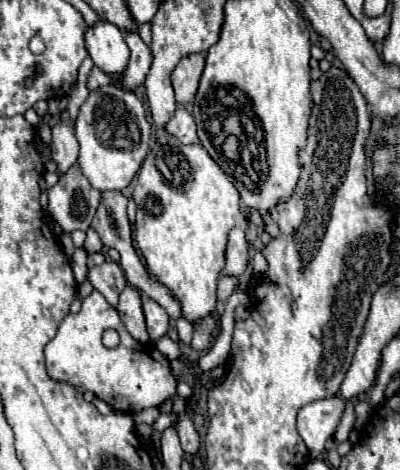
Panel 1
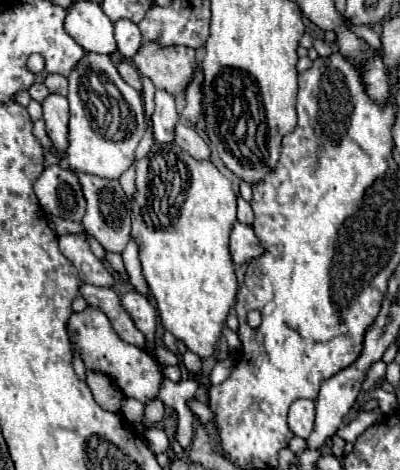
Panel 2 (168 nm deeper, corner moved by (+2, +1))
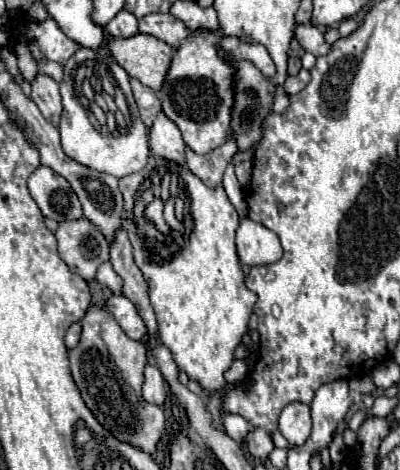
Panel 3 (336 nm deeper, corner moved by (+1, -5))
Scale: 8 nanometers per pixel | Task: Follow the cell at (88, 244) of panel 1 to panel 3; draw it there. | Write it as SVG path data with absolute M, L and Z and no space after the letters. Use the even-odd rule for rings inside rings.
M103 262L97 270L97 276L95 276L105 288L109 288L113 294L121 294L121 286L123 286L123 280L121 276L115 274L111 262Z

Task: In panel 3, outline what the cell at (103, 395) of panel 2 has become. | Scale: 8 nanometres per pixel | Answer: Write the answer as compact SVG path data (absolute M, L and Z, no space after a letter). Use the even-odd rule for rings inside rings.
M89 308L81 326L81 340L73 350L69 350L69 366L87 408L117 440L153 454L165 430L165 416L161 406L143 402L141 396L143 370L147 364L143 342L127 338L117 320L105 308Z

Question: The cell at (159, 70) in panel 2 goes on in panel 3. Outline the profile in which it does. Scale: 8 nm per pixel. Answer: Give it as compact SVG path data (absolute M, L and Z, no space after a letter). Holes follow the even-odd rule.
M135 34L131 38L111 38L107 42L115 62L141 84L159 92L165 80L165 70L169 68L169 58L173 48L155 36Z

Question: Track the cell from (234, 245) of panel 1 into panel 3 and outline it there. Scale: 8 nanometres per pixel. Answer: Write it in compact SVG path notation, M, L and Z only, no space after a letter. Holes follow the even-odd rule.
M243 218L237 230L237 254L247 266L263 266L277 262L283 256L283 248L275 232L251 218Z

